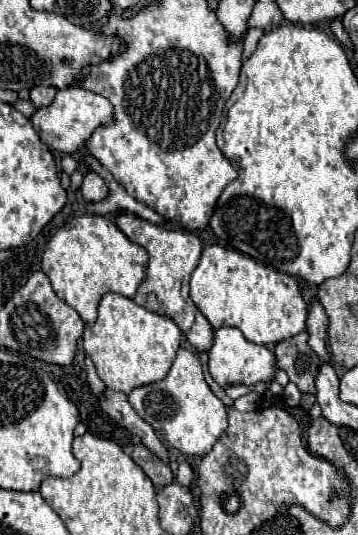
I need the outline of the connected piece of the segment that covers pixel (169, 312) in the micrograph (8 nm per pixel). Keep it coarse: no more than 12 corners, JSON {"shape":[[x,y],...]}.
{"shape":[[128,211],[114,223],[150,257],[134,301],[172,319],[198,351],[212,325],[188,297],[202,253],[190,231]]}

